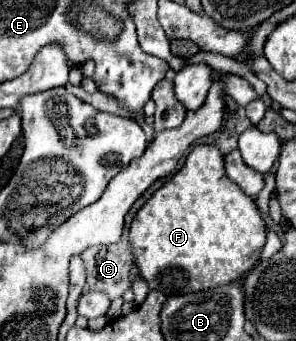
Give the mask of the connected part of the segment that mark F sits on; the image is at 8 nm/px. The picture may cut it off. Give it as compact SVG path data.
M195 145L185 165L137 211L129 229L129 245L139 275L147 281L149 289L159 289L165 295L185 295L235 281L249 273L259 261L265 235L265 223L255 201L245 195L237 183L227 179L219 149L215 145Z

